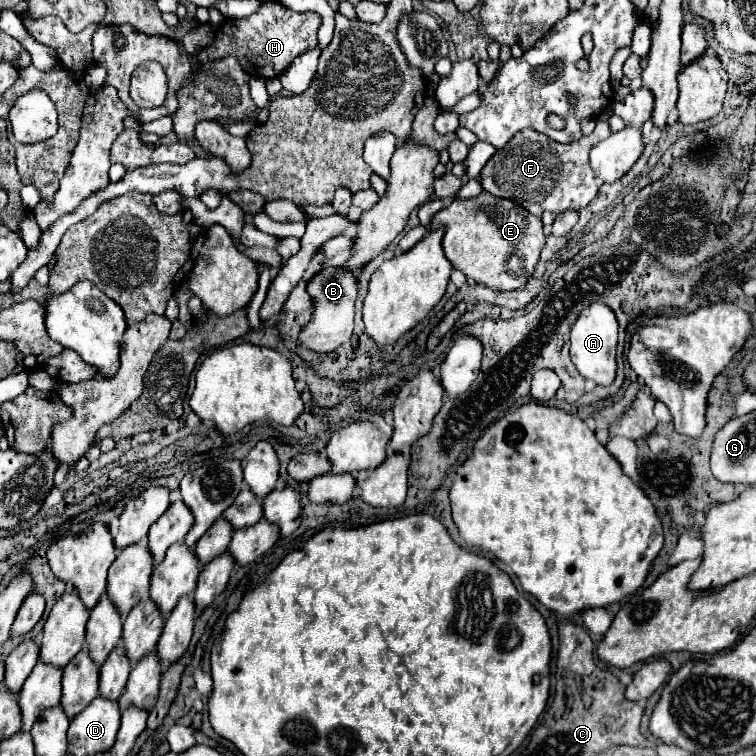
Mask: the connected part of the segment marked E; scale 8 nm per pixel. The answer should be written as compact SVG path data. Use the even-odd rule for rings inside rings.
M482 192L476 198L454 198L430 222L432 230L444 228L442 248L452 266L466 278L498 292L524 288L538 262L542 220L520 204Z

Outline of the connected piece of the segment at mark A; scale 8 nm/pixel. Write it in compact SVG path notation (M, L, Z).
M592 304L580 314L570 332L570 358L576 370L600 386L610 386L616 378L616 346L618 346L618 320L606 304Z

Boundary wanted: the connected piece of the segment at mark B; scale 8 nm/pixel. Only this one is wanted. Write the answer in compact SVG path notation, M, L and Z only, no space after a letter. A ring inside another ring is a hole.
M326 266L306 284L314 306L310 322L300 330L300 342L314 352L334 352L338 346L346 344L354 332L354 302L358 296L358 276L352 270Z

